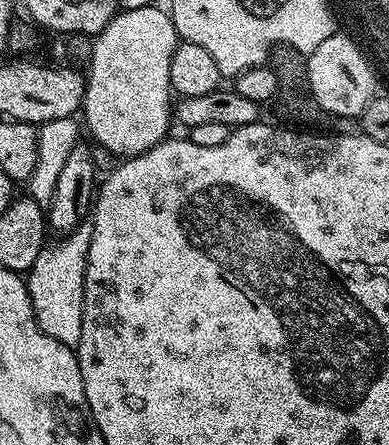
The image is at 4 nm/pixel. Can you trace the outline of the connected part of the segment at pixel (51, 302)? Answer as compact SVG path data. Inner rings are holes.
M79 228L60 237L58 239L60 242L52 241L44 245L37 260L33 260L31 269L25 274L27 291L35 313L35 323L41 328L41 332L53 336L53 340L72 348L78 347L81 340L85 268L89 256L90 239L90 229Z

